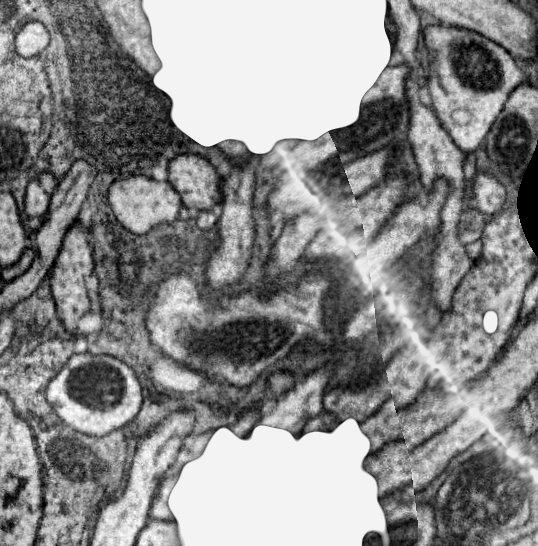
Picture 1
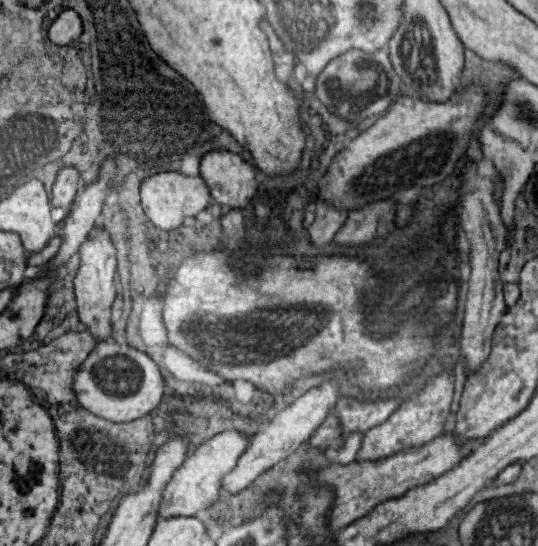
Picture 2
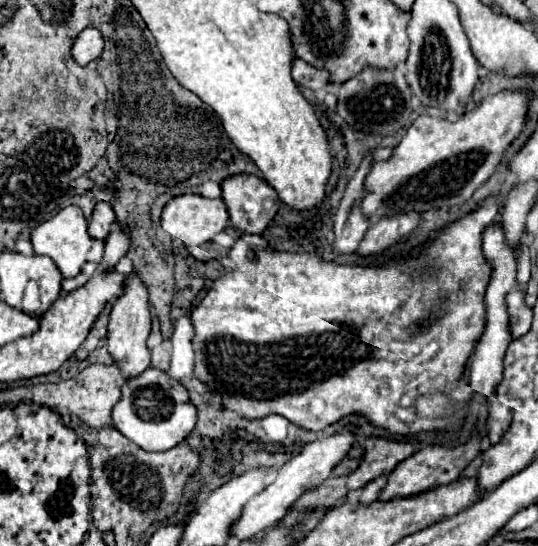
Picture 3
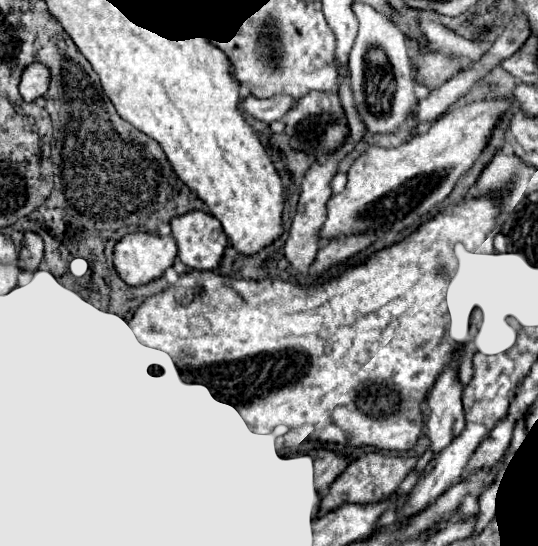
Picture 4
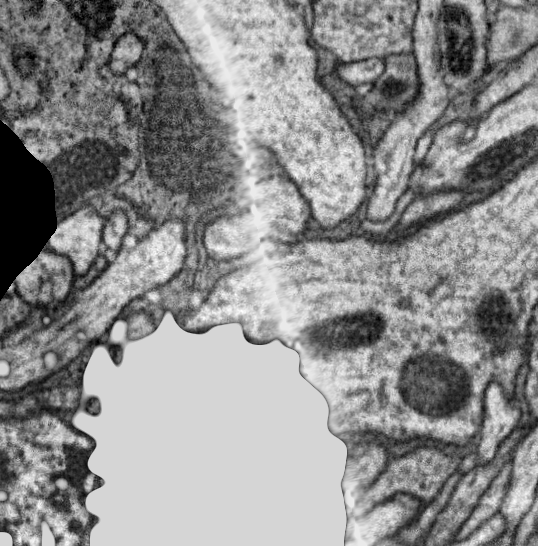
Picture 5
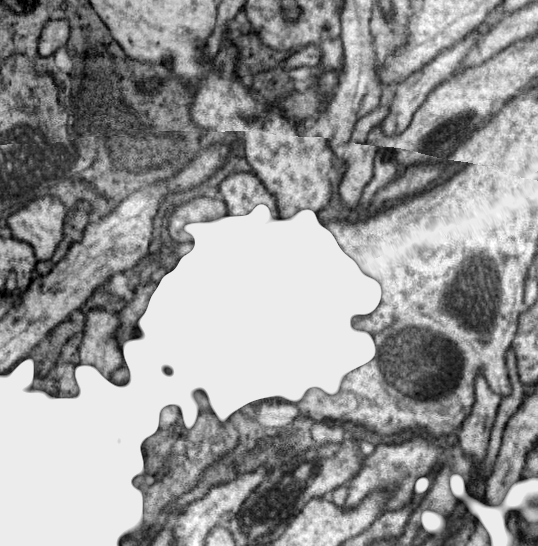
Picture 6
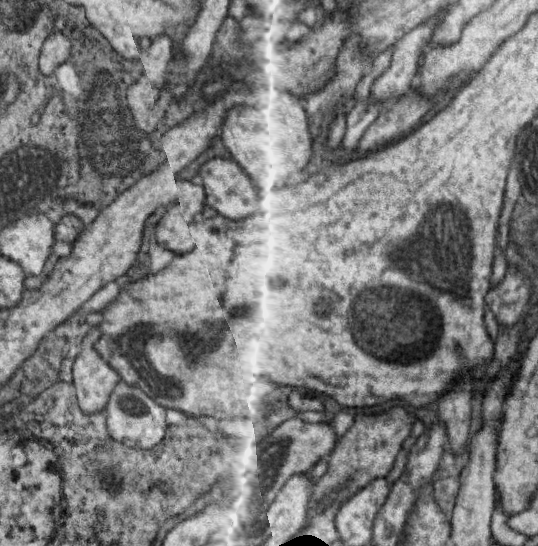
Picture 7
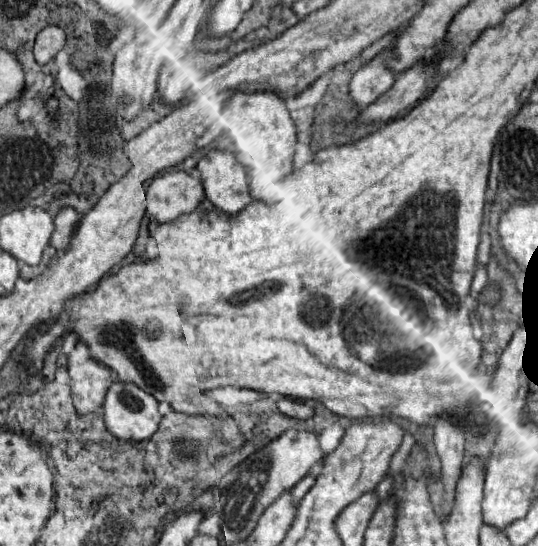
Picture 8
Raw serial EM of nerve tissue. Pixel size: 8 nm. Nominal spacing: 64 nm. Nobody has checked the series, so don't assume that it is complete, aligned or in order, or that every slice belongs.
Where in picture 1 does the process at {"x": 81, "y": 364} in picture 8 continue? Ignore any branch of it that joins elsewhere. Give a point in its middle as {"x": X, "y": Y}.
{"x": 75, "y": 260}

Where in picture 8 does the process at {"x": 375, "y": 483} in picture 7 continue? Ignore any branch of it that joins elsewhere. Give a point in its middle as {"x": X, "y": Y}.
{"x": 351, "y": 526}

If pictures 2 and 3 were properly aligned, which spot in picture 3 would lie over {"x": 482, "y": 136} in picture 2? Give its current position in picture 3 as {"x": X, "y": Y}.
{"x": 500, "y": 160}

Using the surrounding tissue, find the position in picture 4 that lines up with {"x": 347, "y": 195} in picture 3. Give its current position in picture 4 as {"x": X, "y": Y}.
{"x": 294, "y": 226}

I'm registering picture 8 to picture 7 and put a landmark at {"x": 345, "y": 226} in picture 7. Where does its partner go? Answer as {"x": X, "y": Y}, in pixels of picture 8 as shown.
{"x": 327, "y": 219}

